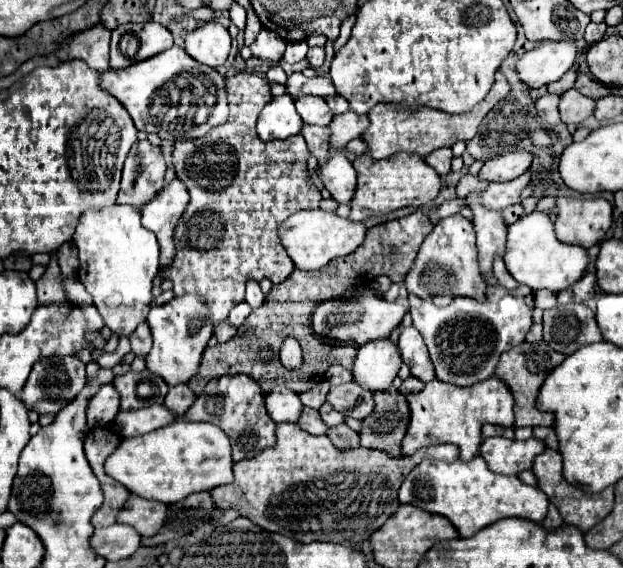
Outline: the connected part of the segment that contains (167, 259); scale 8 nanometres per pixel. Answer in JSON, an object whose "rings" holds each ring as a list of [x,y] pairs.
{"rings":[[[173,180],[157,194],[157,198],[153,198],[149,204],[143,206],[141,224],[157,236],[157,242],[161,248],[161,258],[159,258],[161,270],[173,264],[173,258],[175,258],[173,232],[187,204],[189,204],[189,194],[183,182]]]}

